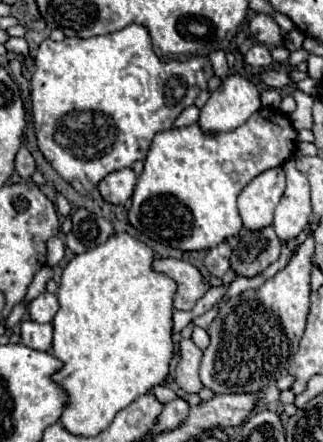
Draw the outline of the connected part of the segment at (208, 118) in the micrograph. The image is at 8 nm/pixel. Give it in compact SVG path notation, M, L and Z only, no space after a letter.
M238 73L222 79L222 85L210 93L210 99L200 109L198 125L206 135L228 133L248 121L260 109L258 85Z

